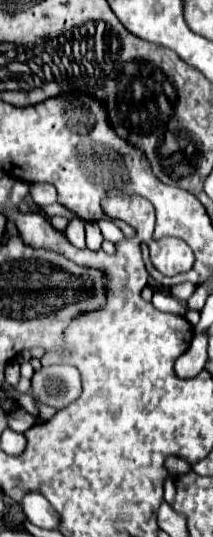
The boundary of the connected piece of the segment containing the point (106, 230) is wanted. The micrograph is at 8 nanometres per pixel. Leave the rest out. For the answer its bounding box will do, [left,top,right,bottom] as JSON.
[96,220,124,242]

